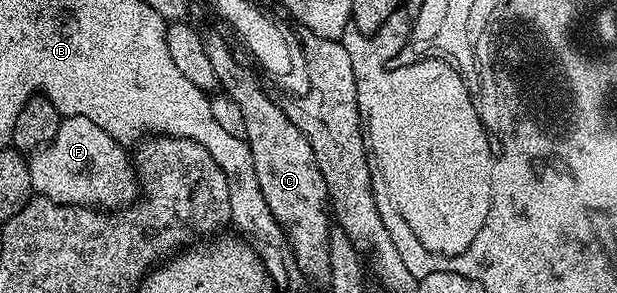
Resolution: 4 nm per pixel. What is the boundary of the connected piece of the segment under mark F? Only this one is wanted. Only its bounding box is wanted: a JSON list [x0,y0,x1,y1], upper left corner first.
[28,117,138,211]

